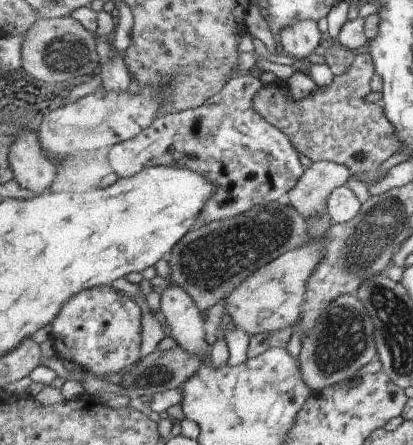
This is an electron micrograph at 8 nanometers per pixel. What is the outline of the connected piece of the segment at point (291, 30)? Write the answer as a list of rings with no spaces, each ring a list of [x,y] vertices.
[[[297,19],[294,23],[286,26],[282,33],[282,46],[289,54],[297,59],[293,65],[295,73],[301,71],[310,75],[309,58],[313,52],[319,48],[323,34],[319,28],[319,22],[316,20]]]

